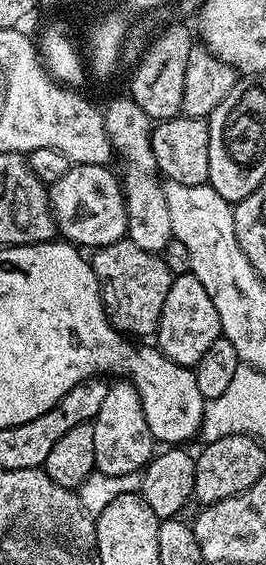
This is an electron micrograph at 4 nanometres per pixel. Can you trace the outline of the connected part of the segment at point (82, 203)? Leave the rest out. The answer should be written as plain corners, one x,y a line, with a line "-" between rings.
71,164
68,171
56,183
48,187
50,195
50,210
54,216
54,224
57,232
61,234
67,242
81,247
86,251
103,249
105,245
111,245
123,240
126,234
126,209
123,185
119,174
113,173
113,168
105,165
75,165

